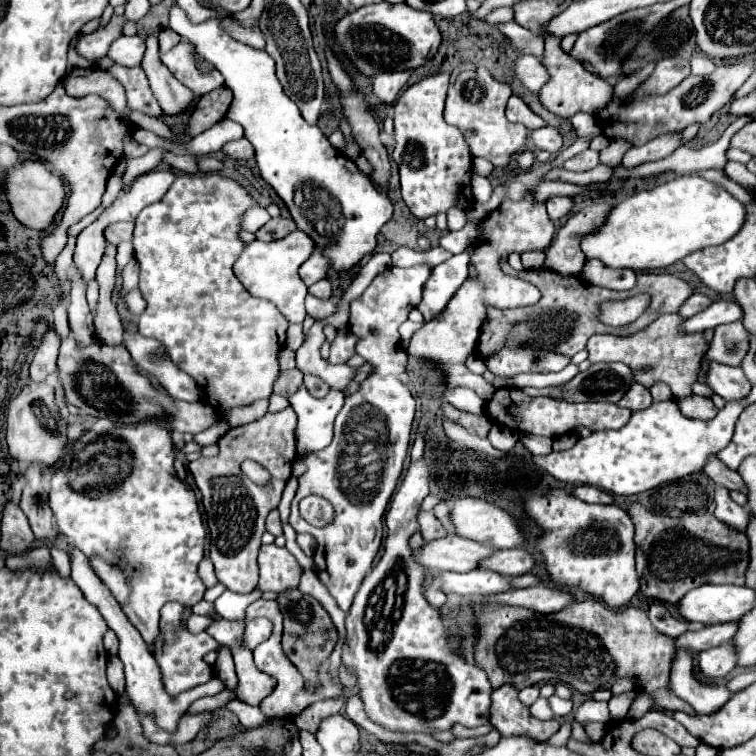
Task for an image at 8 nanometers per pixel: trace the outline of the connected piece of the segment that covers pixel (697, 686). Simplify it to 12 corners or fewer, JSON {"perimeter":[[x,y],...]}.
{"perimeter":[[677,649],[667,689],[699,715],[719,711],[727,687],[699,683],[689,651]]}

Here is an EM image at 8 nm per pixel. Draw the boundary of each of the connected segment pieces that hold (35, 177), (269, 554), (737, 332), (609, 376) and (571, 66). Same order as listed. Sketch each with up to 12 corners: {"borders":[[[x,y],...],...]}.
{"borders":[[[43,161],[7,167],[13,215],[45,231],[63,205],[61,177]],[[261,545],[257,589],[297,587],[301,567],[285,547]],[[741,321],[719,325],[709,361],[739,365],[749,349]],[[595,363],[561,389],[527,395],[617,403],[633,383],[623,363]],[[545,39],[541,105],[561,119],[595,115],[613,89]]]}

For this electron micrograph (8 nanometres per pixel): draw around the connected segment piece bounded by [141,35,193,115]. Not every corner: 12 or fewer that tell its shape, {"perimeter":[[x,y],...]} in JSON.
{"perimeter":[[155,35],[145,37],[143,71],[161,109],[177,115],[193,95],[159,59]]}

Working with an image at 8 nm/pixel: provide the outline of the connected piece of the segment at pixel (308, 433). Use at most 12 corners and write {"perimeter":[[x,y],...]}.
{"perimeter":[[305,385],[289,395],[299,417],[297,447],[317,451],[331,443],[345,395],[315,399]]}

